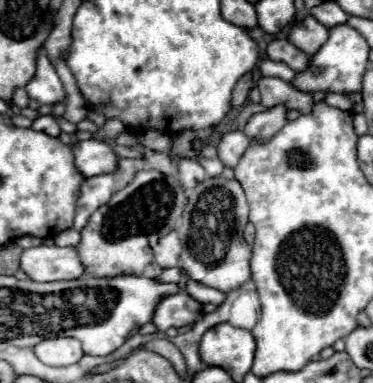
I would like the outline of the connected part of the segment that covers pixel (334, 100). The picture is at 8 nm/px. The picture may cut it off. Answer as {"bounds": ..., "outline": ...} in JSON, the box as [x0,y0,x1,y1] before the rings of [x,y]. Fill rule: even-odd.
{"bounds":[324,93,352,111],"outline":[[[328,93],[324,101],[328,105],[332,105],[332,107],[338,107],[338,109],[344,109],[344,111],[350,111],[352,109],[352,103],[344,95],[340,95],[340,93]]]}

